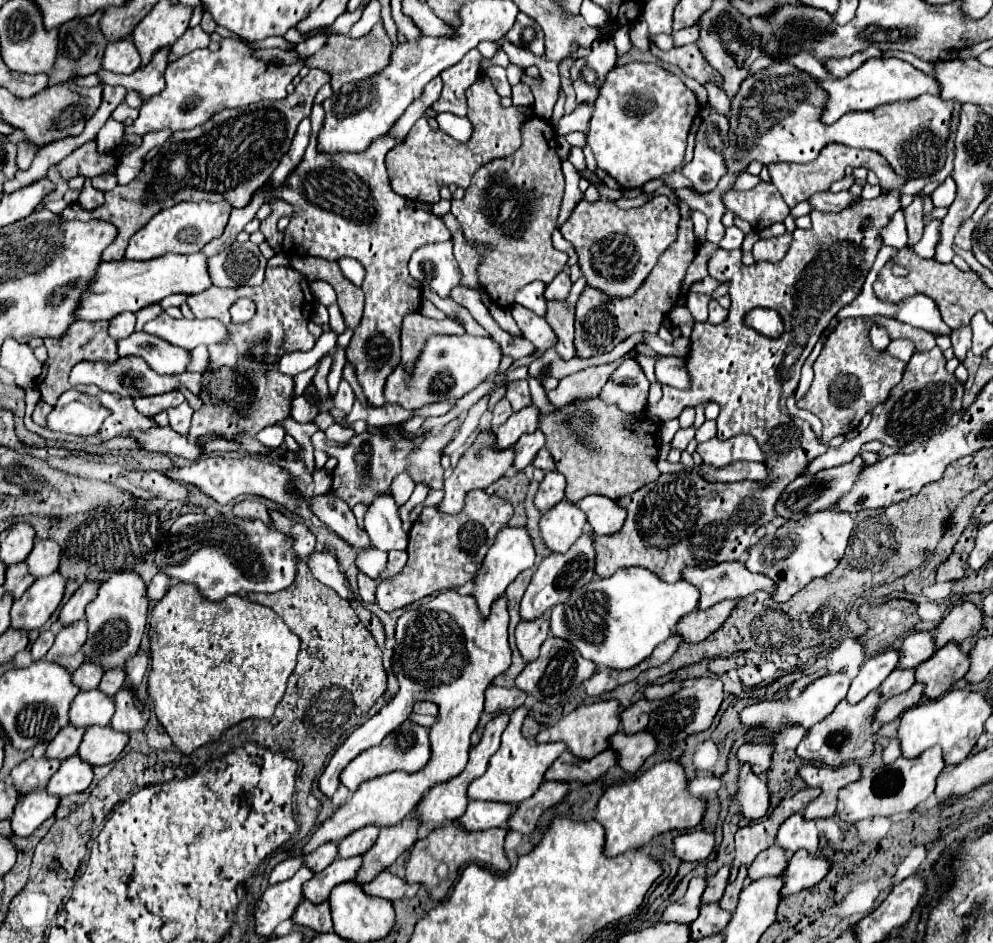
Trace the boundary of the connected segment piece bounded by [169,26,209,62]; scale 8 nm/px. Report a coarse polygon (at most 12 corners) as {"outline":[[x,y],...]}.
{"outline":[[201,26],[187,28],[171,46],[169,60],[209,46],[209,34]]}

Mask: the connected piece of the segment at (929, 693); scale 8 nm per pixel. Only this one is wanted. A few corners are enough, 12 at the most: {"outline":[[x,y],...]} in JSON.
{"outline":[[945,644],[915,668],[935,700],[967,674],[967,654]]}

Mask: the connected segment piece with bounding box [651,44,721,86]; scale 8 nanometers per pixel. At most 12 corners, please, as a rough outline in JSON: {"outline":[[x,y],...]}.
{"outline":[[651,44],[663,62],[679,66],[699,84],[707,80],[721,86],[721,76],[703,60],[697,44],[669,52]]}

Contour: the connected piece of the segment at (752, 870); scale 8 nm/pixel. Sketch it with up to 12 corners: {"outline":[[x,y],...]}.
{"outline":[[779,846],[761,852],[749,866],[749,882],[781,876],[787,856]]}

